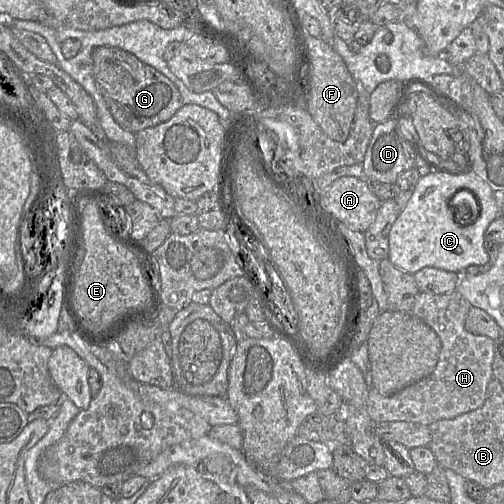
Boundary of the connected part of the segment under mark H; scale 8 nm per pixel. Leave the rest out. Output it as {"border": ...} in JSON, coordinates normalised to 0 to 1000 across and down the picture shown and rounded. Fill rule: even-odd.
{"border":[[[907,577],[877,585],[831,579],[815,621],[833,631],[871,667],[875,696],[861,736],[845,750],[772,788],[738,770],[730,776],[726,815],[746,839],[819,837],[853,843],[877,831],[899,831],[956,808],[968,760],[978,752],[976,718],[982,677],[923,653],[923,635],[937,605]]]}

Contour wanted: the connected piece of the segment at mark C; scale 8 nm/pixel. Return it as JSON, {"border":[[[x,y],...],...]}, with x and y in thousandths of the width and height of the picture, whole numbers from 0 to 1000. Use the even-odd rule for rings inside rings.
{"border":[[[857,337],[851,345],[831,353],[815,393],[796,417],[772,460],[770,516],[784,530],[817,546],[841,530],[861,530],[893,540],[921,540],[933,526],[964,524],[970,518],[970,506],[960,492],[960,462],[972,442],[994,427],[992,395],[994,389],[937,339],[895,347]],[[919,385],[942,387],[952,401],[946,413],[940,401],[938,429],[933,425],[917,427],[915,433],[905,435],[909,419],[901,401]]]}

